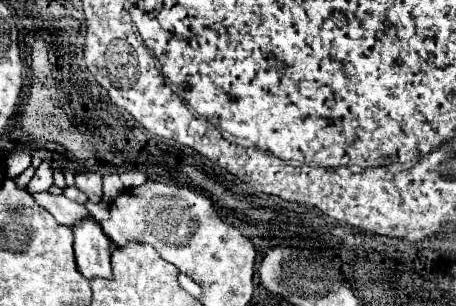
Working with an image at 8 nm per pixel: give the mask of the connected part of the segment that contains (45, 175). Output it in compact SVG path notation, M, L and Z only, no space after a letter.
M40 163L40 167L36 169L32 181L28 183L28 189L34 191L34 193L42 193L42 191L48 191L52 185L54 185L54 179L52 179L50 165L48 163Z

